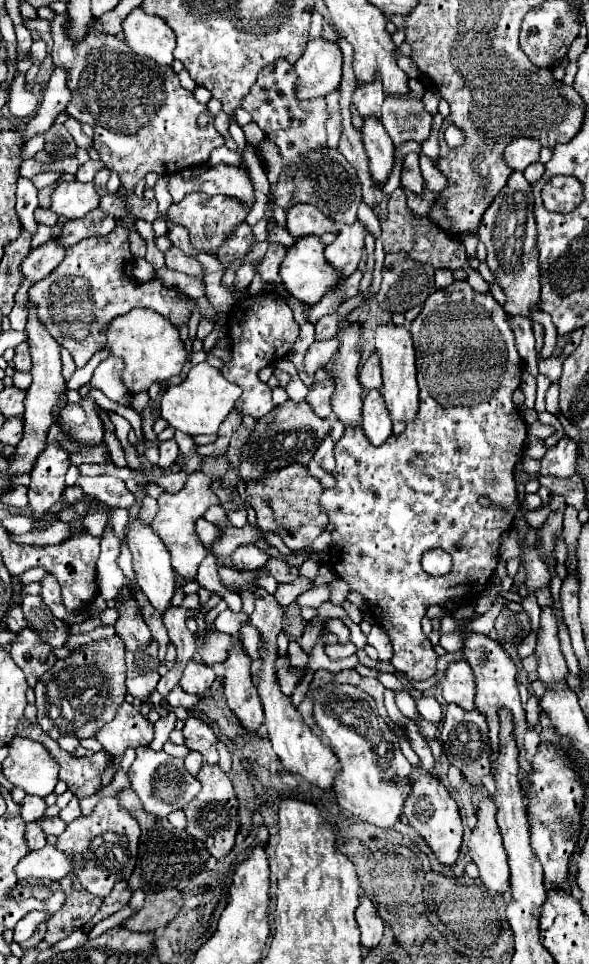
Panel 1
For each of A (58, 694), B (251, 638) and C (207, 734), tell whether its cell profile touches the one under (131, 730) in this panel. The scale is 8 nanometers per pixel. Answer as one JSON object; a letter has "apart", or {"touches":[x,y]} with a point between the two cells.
{"A":{"touches":[110,720]},"B":"apart","C":"apart"}

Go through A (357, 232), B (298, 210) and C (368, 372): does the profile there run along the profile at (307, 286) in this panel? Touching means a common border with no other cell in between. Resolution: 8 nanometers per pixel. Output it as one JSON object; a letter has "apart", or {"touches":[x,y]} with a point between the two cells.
{"A":{"touches":[330,265]},"B":{"touches":[307,235]},"C":"apart"}

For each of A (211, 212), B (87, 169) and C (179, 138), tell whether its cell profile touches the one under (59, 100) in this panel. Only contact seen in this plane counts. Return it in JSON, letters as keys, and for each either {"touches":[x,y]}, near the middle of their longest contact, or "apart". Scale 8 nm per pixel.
{"A":"apart","B":"apart","C":{"touches":[67,84]}}

